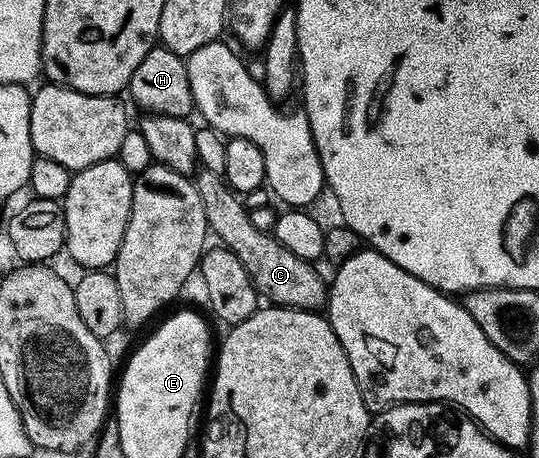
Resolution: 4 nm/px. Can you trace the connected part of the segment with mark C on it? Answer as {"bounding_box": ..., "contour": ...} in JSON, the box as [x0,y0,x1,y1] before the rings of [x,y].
{"bounding_box":[194,168,327,310],"contour":[[[199,168],[194,177],[204,204],[209,232],[229,248],[247,270],[259,294],[271,304],[300,310],[319,310],[327,302],[327,282],[309,260],[296,257],[269,232],[255,228],[243,200],[218,174]]]}

